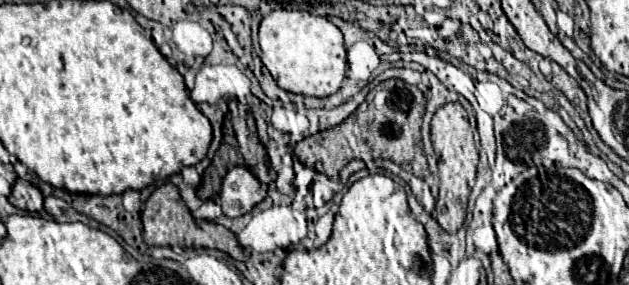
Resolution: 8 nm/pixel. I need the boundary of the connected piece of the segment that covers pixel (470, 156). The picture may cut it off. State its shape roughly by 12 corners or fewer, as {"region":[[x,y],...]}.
{"region":[[460,103],[431,120],[448,227],[466,217],[478,151]]}

